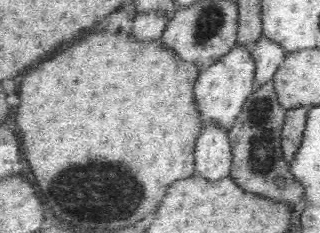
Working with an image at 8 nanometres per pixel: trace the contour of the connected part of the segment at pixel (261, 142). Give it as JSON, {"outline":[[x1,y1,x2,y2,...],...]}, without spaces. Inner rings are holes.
{"outline":[[273,79,253,90,228,131,232,147,230,177,248,193,283,201,294,208,303,195,303,185,297,181,290,170,291,164,283,156,281,131,286,115,287,110,279,102]]}

